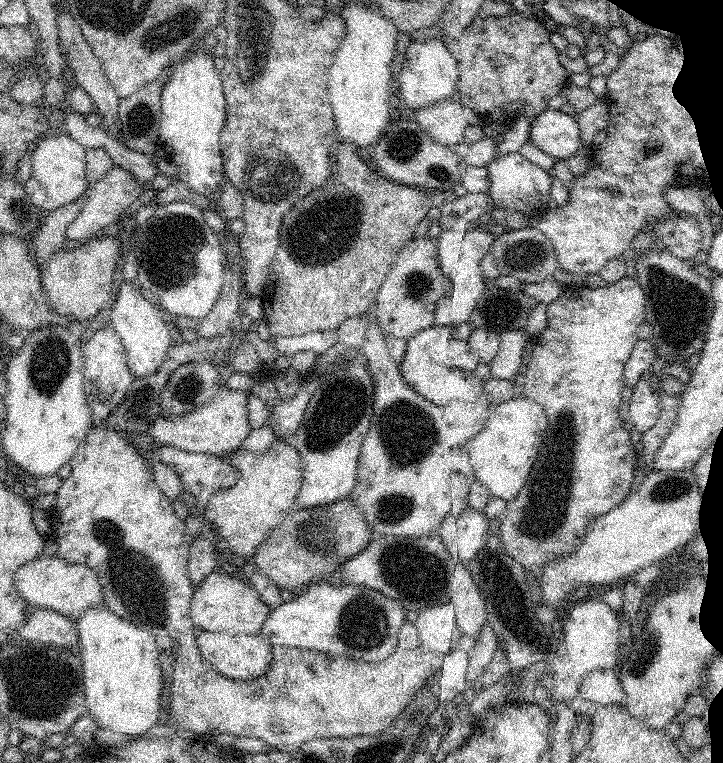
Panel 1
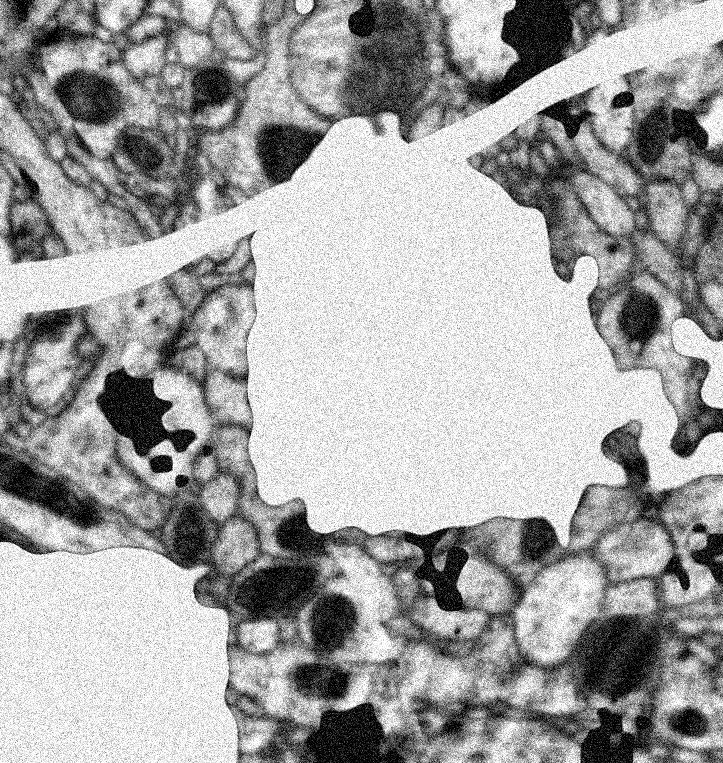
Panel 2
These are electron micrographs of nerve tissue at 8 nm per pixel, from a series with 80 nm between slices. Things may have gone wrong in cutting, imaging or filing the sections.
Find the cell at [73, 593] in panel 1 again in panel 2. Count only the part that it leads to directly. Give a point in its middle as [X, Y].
[639, 550]

